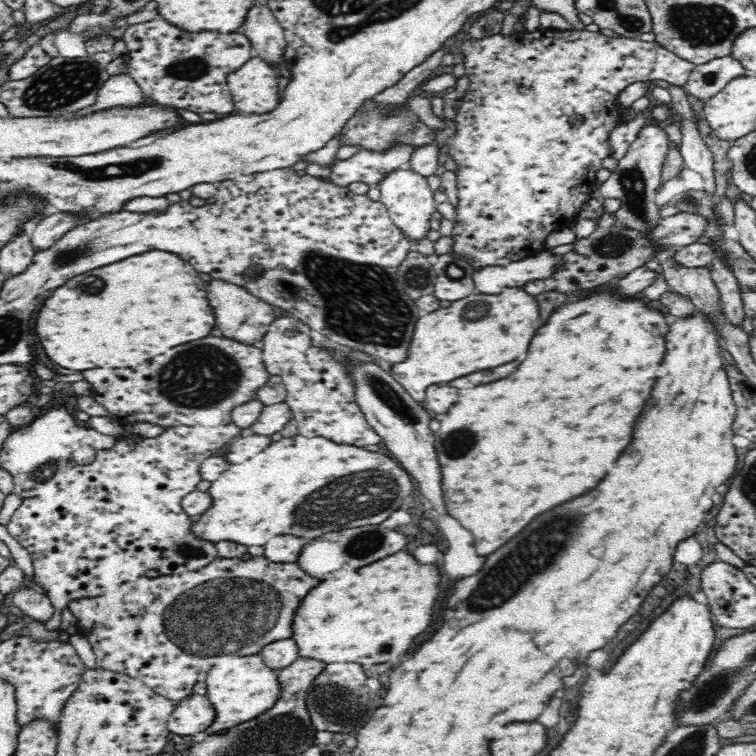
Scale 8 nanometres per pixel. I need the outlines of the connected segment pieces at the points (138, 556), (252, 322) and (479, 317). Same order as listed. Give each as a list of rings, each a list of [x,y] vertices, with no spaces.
[[[234,421],[214,427],[208,427],[207,425],[168,427],[164,429],[164,432],[159,433],[159,435],[154,438],[142,438],[136,433],[131,433],[118,438],[118,441],[114,443],[112,448],[97,450],[94,462],[76,465],[74,468],[70,468],[70,470],[66,472],[66,476],[63,477],[64,482],[57,484],[58,492],[56,492],[54,496],[42,495],[36,496],[36,498],[22,500],[22,504],[18,508],[18,511],[10,518],[7,529],[8,533],[10,533],[22,547],[25,547],[28,552],[30,552],[34,568],[33,580],[36,582],[37,588],[44,590],[49,596],[49,600],[52,602],[54,613],[53,616],[46,621],[46,630],[54,631],[59,629],[62,612],[69,609],[69,605],[74,600],[100,596],[100,594],[102,594],[102,588],[106,588],[106,586],[110,586],[110,584],[124,584],[124,582],[128,582],[128,574],[130,574],[130,578],[134,580],[134,578],[138,578],[138,576],[144,576],[144,572],[148,572],[148,570],[157,570],[160,575],[192,572],[199,568],[204,568],[207,564],[210,564],[210,562],[218,558],[218,549],[216,549],[216,545],[213,542],[200,539],[200,537],[196,537],[193,534],[193,518],[186,514],[181,503],[189,492],[195,491],[196,486],[202,482],[199,469],[200,462],[206,458],[206,454],[212,454],[214,450],[219,450],[230,438],[236,438],[236,436],[242,436],[242,428],[238,427]]]
[[[212,280],[206,286],[210,306],[216,316],[216,326],[222,330],[226,338],[238,340],[249,345],[259,345],[269,324],[276,320],[278,311],[268,302],[250,294],[245,288],[226,282],[225,280]]]
[[[506,288],[502,294],[471,294],[464,300],[454,301],[447,308],[423,313],[416,321],[412,335],[412,342],[408,346],[408,358],[404,362],[392,364],[390,374],[412,395],[412,398],[422,402],[424,390],[430,384],[450,382],[460,376],[478,372],[478,370],[490,370],[500,364],[506,364],[518,357],[528,356],[528,348],[532,342],[532,336],[540,328],[538,318],[538,304],[536,298],[524,292],[522,288]]]

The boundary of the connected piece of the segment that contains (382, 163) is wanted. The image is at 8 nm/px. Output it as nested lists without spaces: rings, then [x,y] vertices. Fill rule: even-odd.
[[[394,143],[385,151],[360,149],[346,160],[334,162],[328,180],[340,187],[347,187],[352,182],[364,182],[375,186],[392,171],[406,167],[412,154],[412,145]]]

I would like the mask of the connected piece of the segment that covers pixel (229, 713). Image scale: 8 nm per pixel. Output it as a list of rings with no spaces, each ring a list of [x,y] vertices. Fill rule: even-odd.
[[[260,653],[248,656],[226,655],[211,665],[205,678],[207,697],[216,711],[216,720],[204,732],[209,735],[216,731],[238,726],[242,722],[254,720],[256,716],[270,710],[280,698],[278,670],[264,663]]]

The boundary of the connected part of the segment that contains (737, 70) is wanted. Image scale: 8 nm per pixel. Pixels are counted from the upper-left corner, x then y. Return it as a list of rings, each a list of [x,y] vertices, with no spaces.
[[[729,55],[696,65],[687,83],[681,87],[694,98],[706,102],[716,96],[733,78],[746,74],[748,72],[742,64]]]

